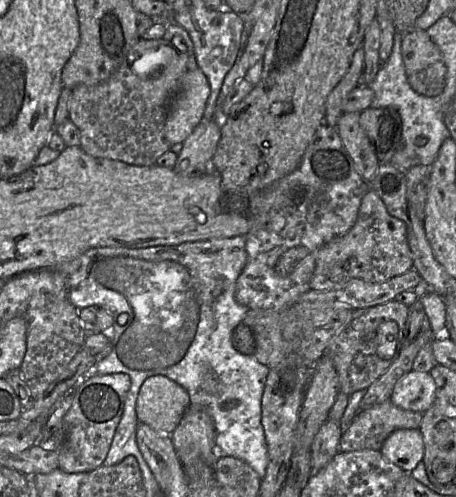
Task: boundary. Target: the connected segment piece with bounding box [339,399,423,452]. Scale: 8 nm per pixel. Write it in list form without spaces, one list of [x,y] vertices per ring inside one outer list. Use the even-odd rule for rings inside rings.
[[[390,399],[359,411],[349,427],[342,431],[340,452],[380,451],[388,436],[399,429],[419,429],[423,413],[404,410]]]

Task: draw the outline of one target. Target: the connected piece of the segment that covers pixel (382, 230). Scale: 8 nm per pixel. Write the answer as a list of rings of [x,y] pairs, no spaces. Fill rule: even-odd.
[[[369,190],[361,201],[353,227],[318,251],[310,290],[336,290],[352,279],[381,283],[412,268],[413,257],[407,241],[406,224],[391,216],[378,194]]]

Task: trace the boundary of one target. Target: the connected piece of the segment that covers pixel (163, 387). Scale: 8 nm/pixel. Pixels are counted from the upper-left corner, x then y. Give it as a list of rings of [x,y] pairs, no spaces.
[[[151,376],[140,388],[136,414],[139,422],[171,437],[190,404],[182,386],[165,376]]]

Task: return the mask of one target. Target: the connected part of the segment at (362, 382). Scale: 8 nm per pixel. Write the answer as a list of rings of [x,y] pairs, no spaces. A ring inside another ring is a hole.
[[[397,300],[353,311],[348,323],[331,340],[324,352],[324,355],[332,360],[337,371],[339,392],[350,396],[356,391],[365,391],[388,370],[401,348],[408,311],[408,306]],[[389,320],[398,325],[398,345],[393,358],[382,358],[377,353],[377,328],[382,322]]]

